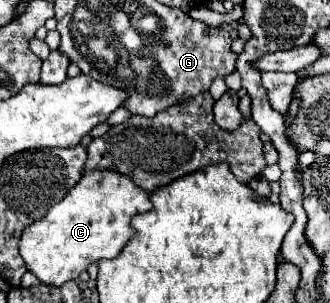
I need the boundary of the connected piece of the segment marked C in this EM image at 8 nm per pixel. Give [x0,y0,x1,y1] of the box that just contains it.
[20,170,152,286]

